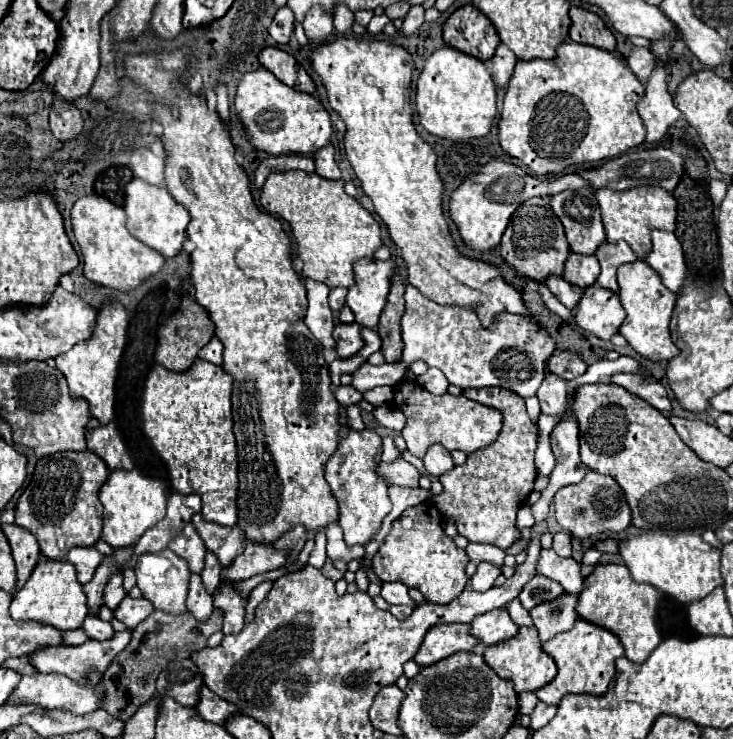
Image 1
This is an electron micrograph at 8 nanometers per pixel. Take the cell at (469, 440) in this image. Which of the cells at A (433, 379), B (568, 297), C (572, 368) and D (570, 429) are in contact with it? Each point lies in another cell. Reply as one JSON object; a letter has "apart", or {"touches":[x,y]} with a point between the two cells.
{"A":{"touches":[427,389]},"B":"apart","C":"apart","D":"apart"}

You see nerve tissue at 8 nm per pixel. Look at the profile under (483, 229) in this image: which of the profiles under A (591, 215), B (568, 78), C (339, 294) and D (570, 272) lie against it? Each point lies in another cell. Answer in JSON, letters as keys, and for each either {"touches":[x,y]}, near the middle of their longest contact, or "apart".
{"A":{"touches":[568,189]},"B":{"touches":[548,174]},"C":"apart","D":"apart"}

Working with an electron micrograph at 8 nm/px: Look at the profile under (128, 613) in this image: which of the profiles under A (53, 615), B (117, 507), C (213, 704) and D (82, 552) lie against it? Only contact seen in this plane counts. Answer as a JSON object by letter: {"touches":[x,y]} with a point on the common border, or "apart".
{"A":"apart","B":"apart","C":"apart","D":"apart"}

